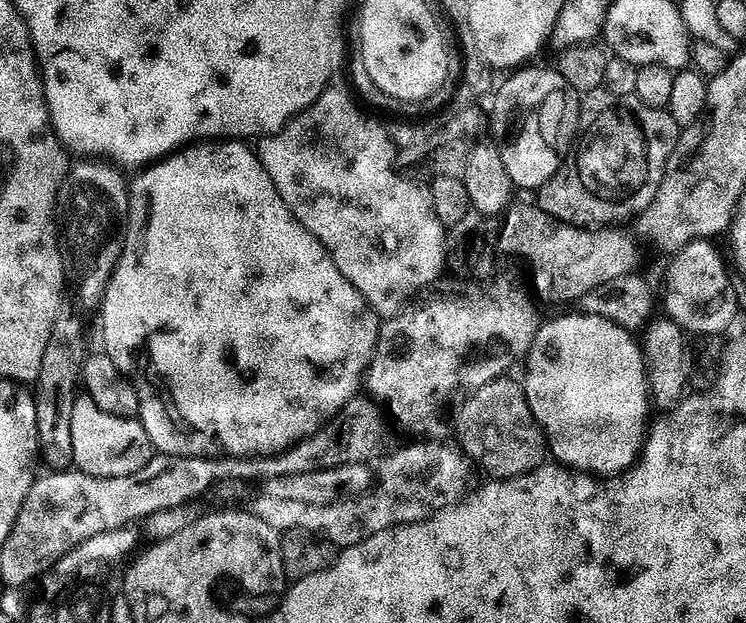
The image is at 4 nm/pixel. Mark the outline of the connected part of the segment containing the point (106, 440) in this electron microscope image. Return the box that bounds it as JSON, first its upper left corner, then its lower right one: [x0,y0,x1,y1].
[70,394,154,475]

